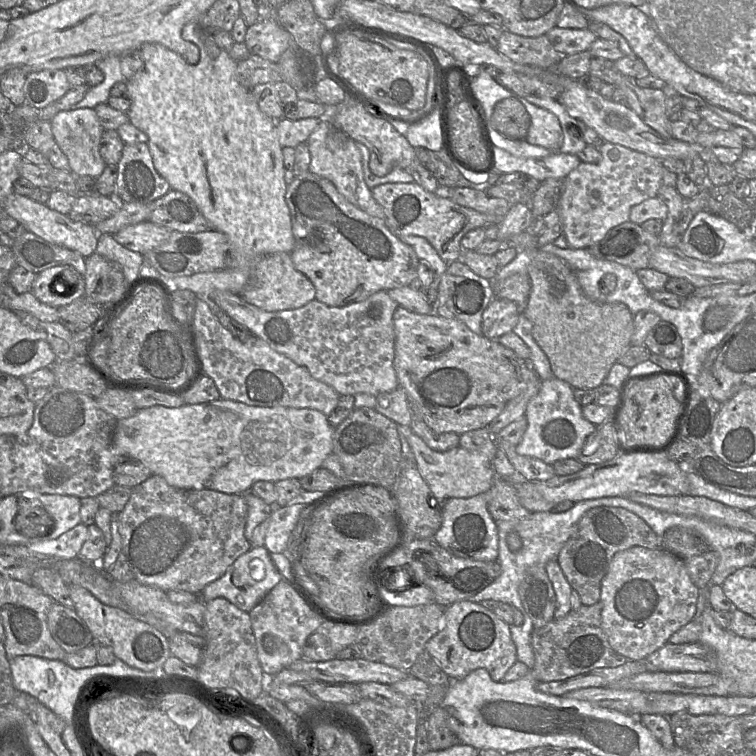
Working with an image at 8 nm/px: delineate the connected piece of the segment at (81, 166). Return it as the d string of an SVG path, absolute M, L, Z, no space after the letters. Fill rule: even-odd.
M93 108L60 111L51 119L51 128L57 145L68 158L72 172L93 178L102 174L107 164L100 155L99 146L105 129Z

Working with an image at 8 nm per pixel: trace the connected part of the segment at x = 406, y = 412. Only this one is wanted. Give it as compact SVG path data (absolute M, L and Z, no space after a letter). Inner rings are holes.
M399 386L391 392L378 394L376 396L376 406L373 409L398 425L410 427L412 407L404 389Z

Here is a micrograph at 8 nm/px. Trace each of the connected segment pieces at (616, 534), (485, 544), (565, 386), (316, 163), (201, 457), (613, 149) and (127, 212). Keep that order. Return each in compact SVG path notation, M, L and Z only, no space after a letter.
M595 507L583 515L557 558L572 589L578 592L582 605L591 606L600 601L601 583L613 556L633 546L661 548L661 538L642 518L624 508Z
M487 493L470 498L450 498L445 501L442 524L434 540L457 557L493 562L498 558L499 538L497 522L488 511Z
M552 378L541 382L540 389L528 403L525 413L527 429L516 452L553 465L557 461L577 459L579 451L596 428L582 415L582 406L574 398L574 389L566 382Z
M330 118L320 119L318 126L307 140L311 161L308 171L329 180L350 203L368 215L384 220L386 215L383 208L374 200L371 189L365 183L362 157L355 145L355 140L348 136Z
M218 399L200 404L184 404L180 407L166 407L155 405L147 408L138 409L131 417L118 419L113 434L113 445L116 455L128 456L141 461L152 473L163 477L166 482L174 487L182 489L210 489L226 494L244 494L248 492L252 485L257 481L271 481L273 483L287 478L301 479L314 470L321 467L325 458L333 450L334 428L330 426L327 416L322 412L310 408L291 408L291 407L257 407L249 406L242 402L226 399Z
M602 140L598 149L601 153L601 160L598 163L581 162L564 179L562 194L556 207L562 220L563 234L571 249L589 249L601 241L609 230L629 220L633 206L656 197L663 185L664 166L661 160L620 144Z
M123 202L118 211L111 217L93 225L101 233L114 234L122 228L149 221L150 204L140 202Z

